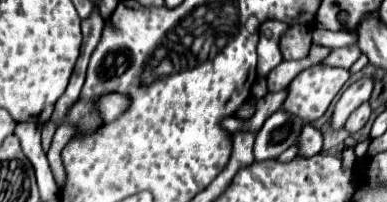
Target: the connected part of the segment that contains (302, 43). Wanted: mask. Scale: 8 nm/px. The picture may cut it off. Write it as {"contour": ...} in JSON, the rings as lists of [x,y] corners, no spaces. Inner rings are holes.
{"contour":[[[289,25],[285,35],[281,37],[281,55],[285,61],[289,59],[303,59],[309,53],[309,27],[305,25]]]}

